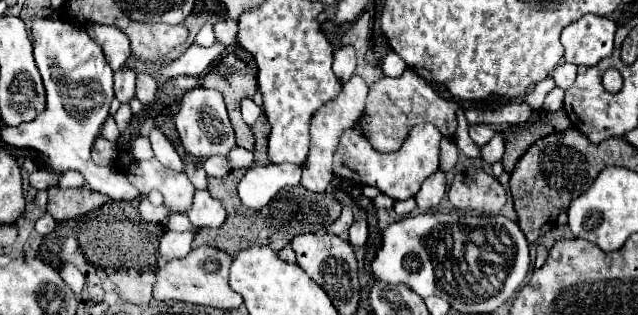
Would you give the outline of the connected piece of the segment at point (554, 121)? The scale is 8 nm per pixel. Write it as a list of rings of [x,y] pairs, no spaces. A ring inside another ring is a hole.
[[[559,109],[559,111],[533,111],[529,121],[507,127],[505,129],[507,147],[505,147],[505,155],[501,159],[505,171],[511,173],[515,163],[529,149],[529,145],[533,145],[541,137],[551,135],[551,133],[559,133],[559,131],[567,131],[571,127],[573,125],[563,109]]]

